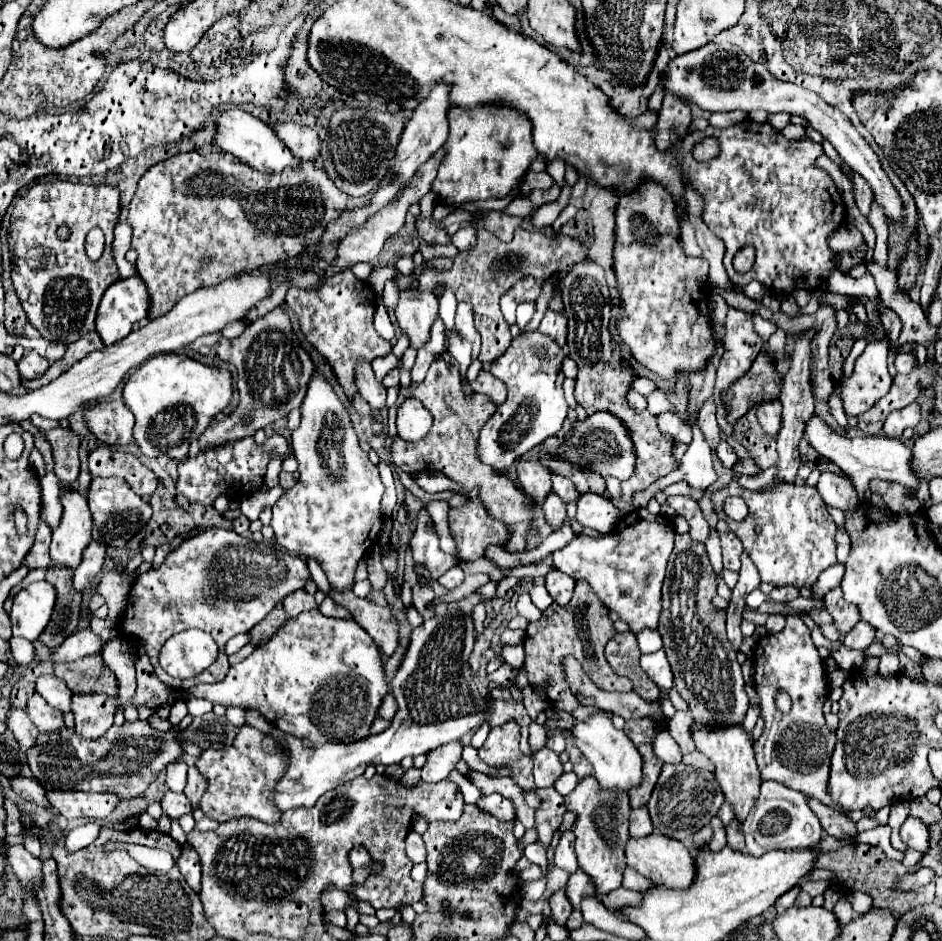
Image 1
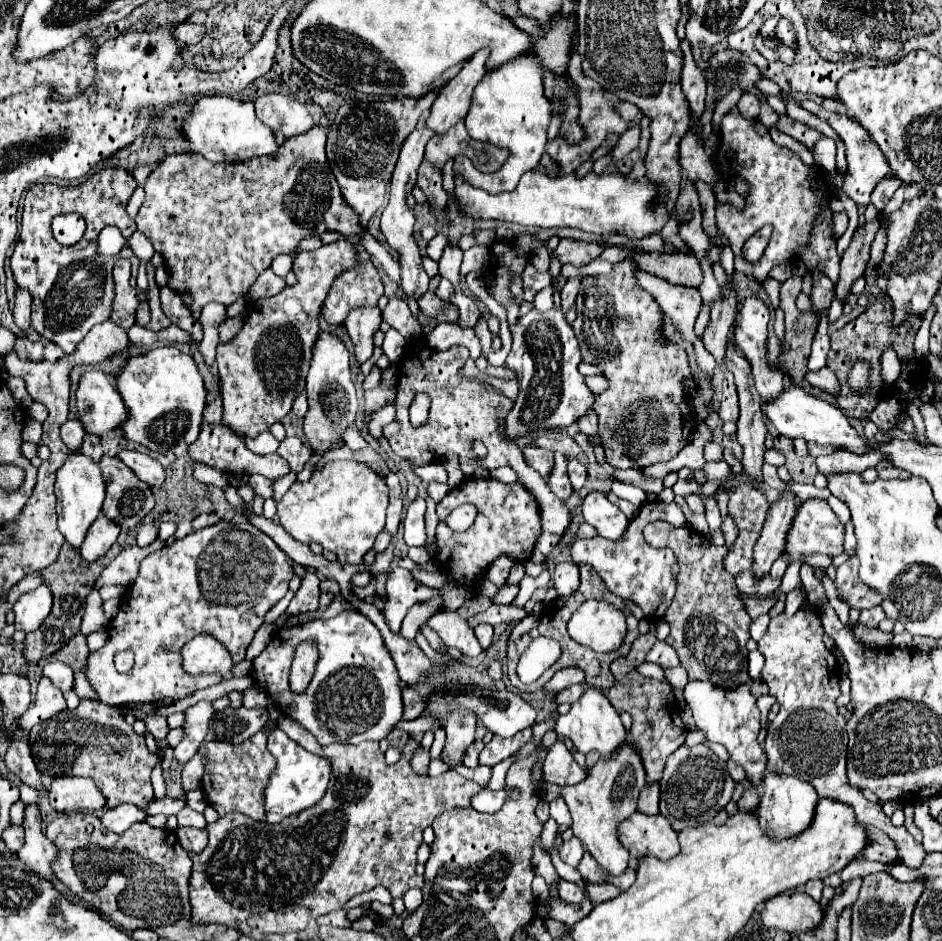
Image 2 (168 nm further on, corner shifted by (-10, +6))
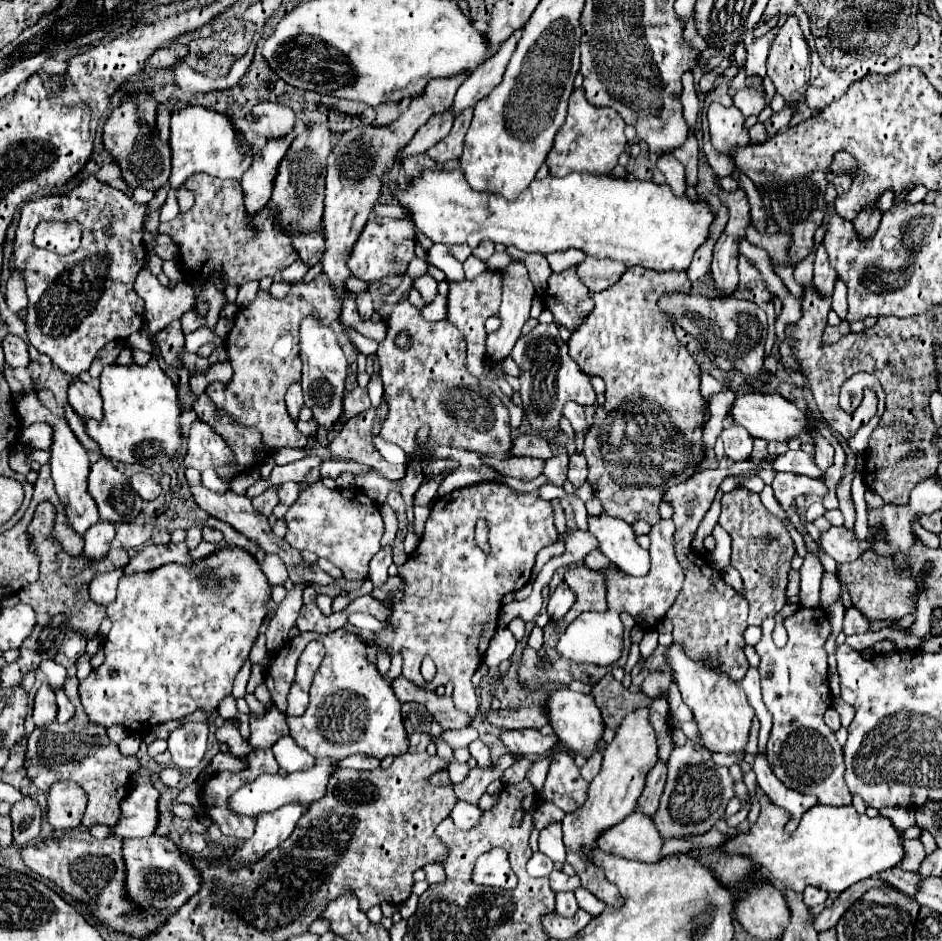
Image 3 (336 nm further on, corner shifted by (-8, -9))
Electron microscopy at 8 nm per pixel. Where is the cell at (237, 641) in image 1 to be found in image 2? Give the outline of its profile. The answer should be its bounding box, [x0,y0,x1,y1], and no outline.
[266,590,294,622]

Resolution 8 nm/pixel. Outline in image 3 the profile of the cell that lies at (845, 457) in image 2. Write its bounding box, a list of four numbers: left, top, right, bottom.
[814,433,834,471]

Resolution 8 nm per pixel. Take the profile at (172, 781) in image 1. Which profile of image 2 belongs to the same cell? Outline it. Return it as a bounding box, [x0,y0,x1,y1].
[174,700,214,764]

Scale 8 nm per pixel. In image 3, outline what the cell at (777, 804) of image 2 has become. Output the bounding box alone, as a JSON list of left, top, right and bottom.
[754,755,818,833]

